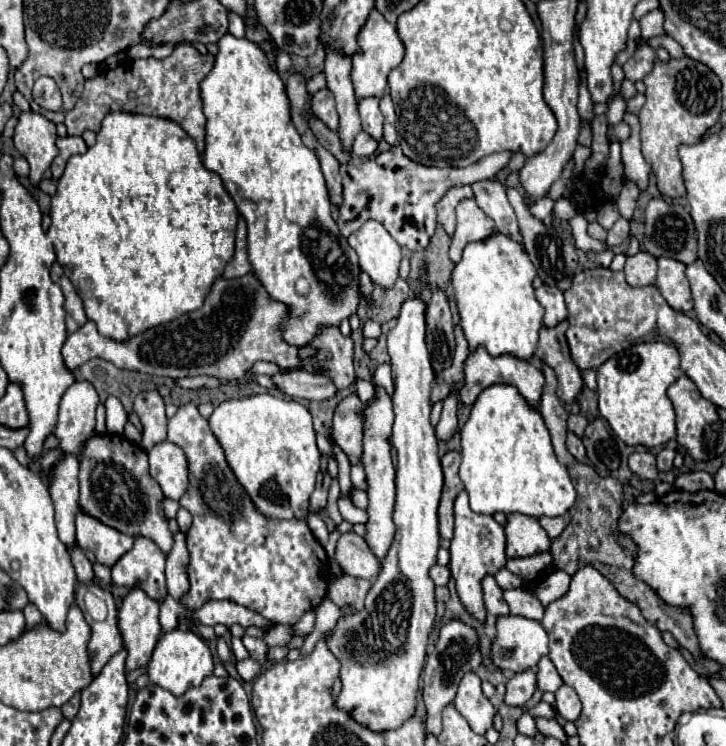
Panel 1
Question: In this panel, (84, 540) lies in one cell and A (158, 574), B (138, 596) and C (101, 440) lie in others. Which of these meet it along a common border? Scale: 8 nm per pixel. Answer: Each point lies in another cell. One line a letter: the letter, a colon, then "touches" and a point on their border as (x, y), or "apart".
A: touches (124, 552)
B: apart
C: touches (105, 523)

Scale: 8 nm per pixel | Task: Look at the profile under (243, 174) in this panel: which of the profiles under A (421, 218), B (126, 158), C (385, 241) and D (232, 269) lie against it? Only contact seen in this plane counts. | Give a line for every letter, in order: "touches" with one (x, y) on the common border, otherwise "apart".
A: touches (339, 230)
B: touches (222, 184)
C: touches (356, 254)
D: touches (247, 242)

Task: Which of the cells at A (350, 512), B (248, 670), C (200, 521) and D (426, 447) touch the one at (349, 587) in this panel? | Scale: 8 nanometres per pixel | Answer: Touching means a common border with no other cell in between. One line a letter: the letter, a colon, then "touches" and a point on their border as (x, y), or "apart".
A: apart
B: apart
C: touches (327, 589)
D: touches (363, 601)

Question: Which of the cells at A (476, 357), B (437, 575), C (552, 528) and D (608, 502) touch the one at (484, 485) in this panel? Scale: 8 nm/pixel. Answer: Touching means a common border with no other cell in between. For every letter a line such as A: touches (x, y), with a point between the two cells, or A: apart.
A: touches (509, 384)
B: apart
C: touches (553, 515)
D: touches (557, 457)

